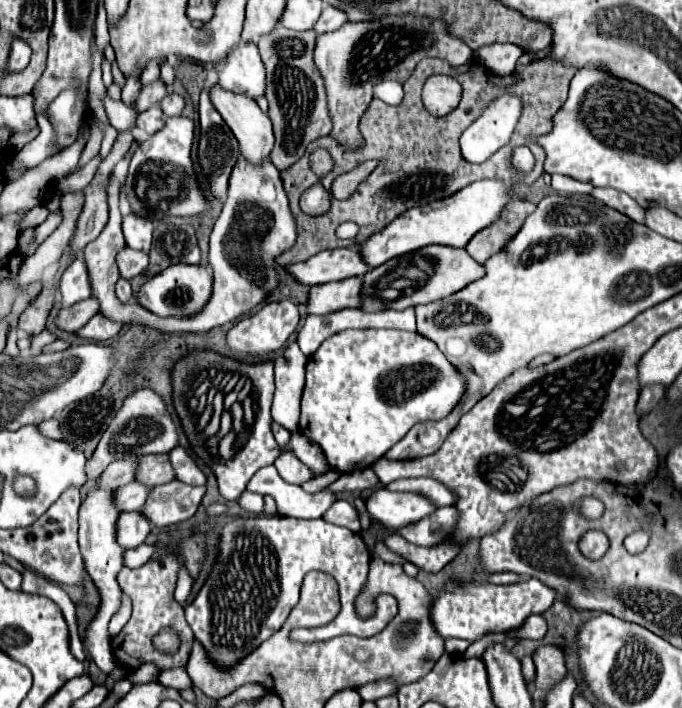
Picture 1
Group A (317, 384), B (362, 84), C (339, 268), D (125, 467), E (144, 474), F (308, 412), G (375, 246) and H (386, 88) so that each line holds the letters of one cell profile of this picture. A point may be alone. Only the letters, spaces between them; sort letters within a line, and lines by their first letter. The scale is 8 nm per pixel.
A F
B
C
D
E
G
H

